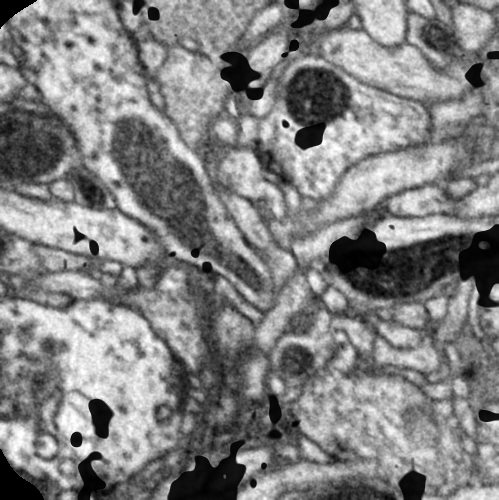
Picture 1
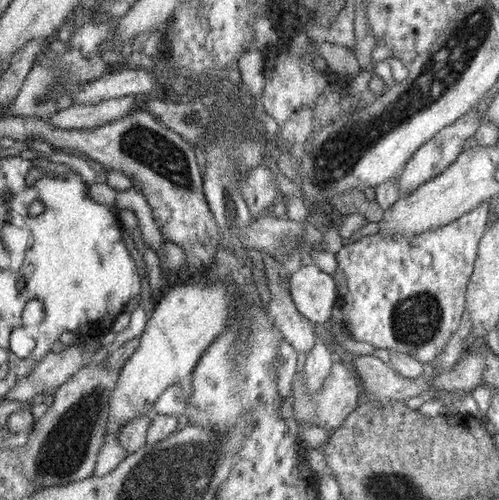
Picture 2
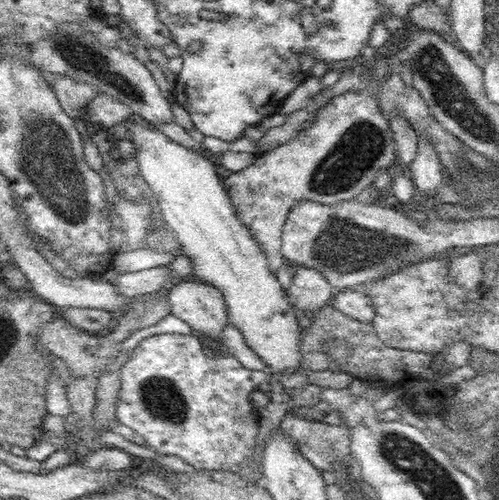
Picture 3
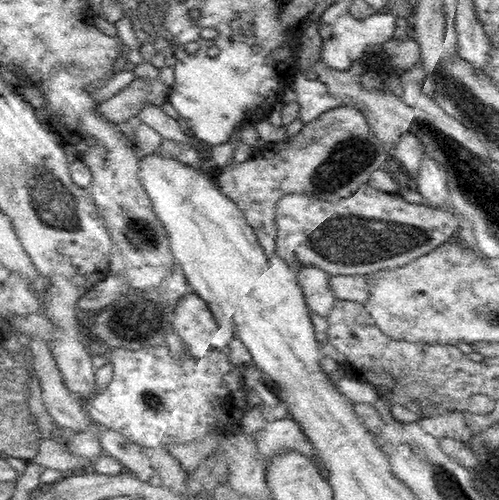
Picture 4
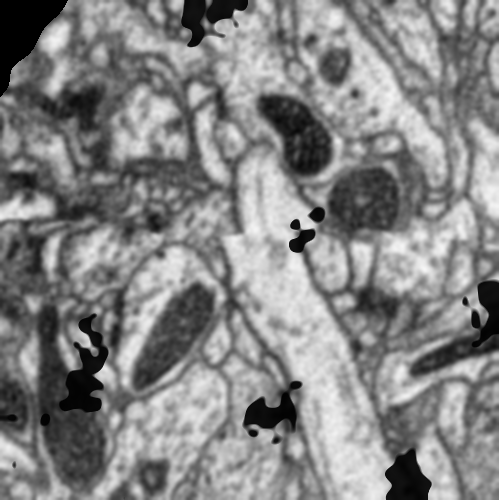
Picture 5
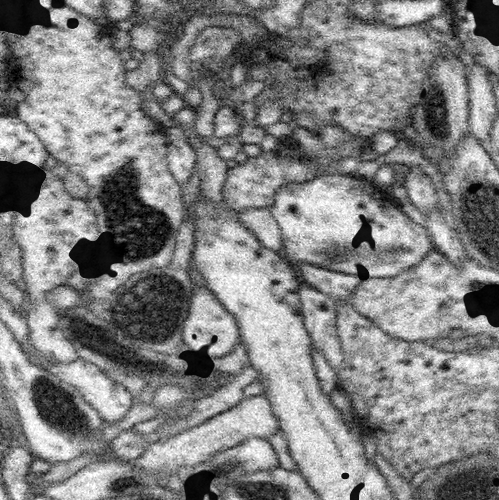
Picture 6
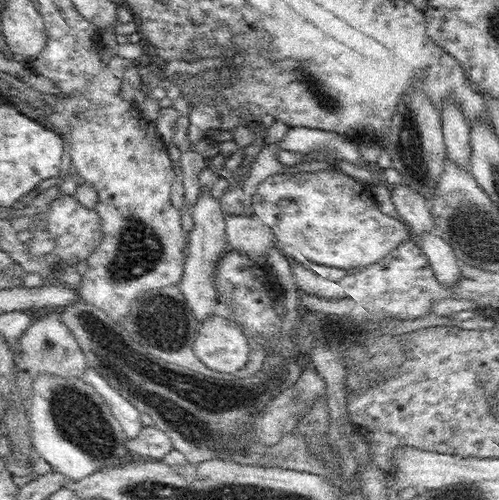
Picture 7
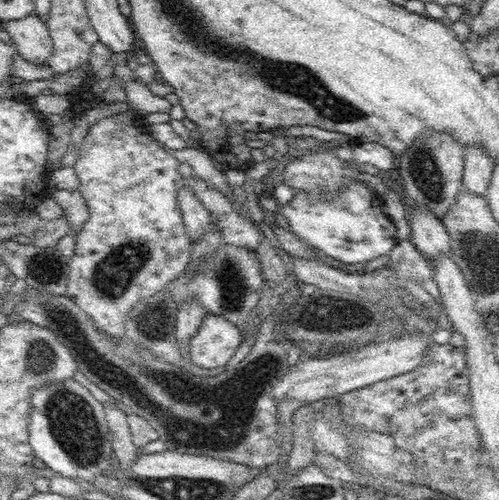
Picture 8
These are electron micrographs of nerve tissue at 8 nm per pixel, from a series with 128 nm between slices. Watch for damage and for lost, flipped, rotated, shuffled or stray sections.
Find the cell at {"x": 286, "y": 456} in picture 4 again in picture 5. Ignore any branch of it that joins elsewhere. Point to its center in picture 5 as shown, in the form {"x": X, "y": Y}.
{"x": 426, "y": 460}

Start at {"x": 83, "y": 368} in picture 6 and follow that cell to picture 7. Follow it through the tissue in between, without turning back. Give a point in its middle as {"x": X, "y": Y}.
{"x": 128, "y": 416}

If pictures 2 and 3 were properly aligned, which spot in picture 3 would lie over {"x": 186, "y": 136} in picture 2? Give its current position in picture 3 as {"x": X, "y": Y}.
{"x": 365, "y": 195}

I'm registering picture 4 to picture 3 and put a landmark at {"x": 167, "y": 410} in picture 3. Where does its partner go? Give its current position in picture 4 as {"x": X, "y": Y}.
{"x": 156, "y": 418}

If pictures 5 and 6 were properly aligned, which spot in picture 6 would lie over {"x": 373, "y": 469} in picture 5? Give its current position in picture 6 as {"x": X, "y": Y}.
{"x": 342, "y": 496}

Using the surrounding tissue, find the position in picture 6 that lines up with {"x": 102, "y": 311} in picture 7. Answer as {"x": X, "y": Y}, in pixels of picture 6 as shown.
{"x": 88, "y": 309}

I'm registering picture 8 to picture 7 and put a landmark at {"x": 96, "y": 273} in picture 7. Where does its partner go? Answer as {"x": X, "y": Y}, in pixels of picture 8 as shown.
{"x": 91, "y": 273}

